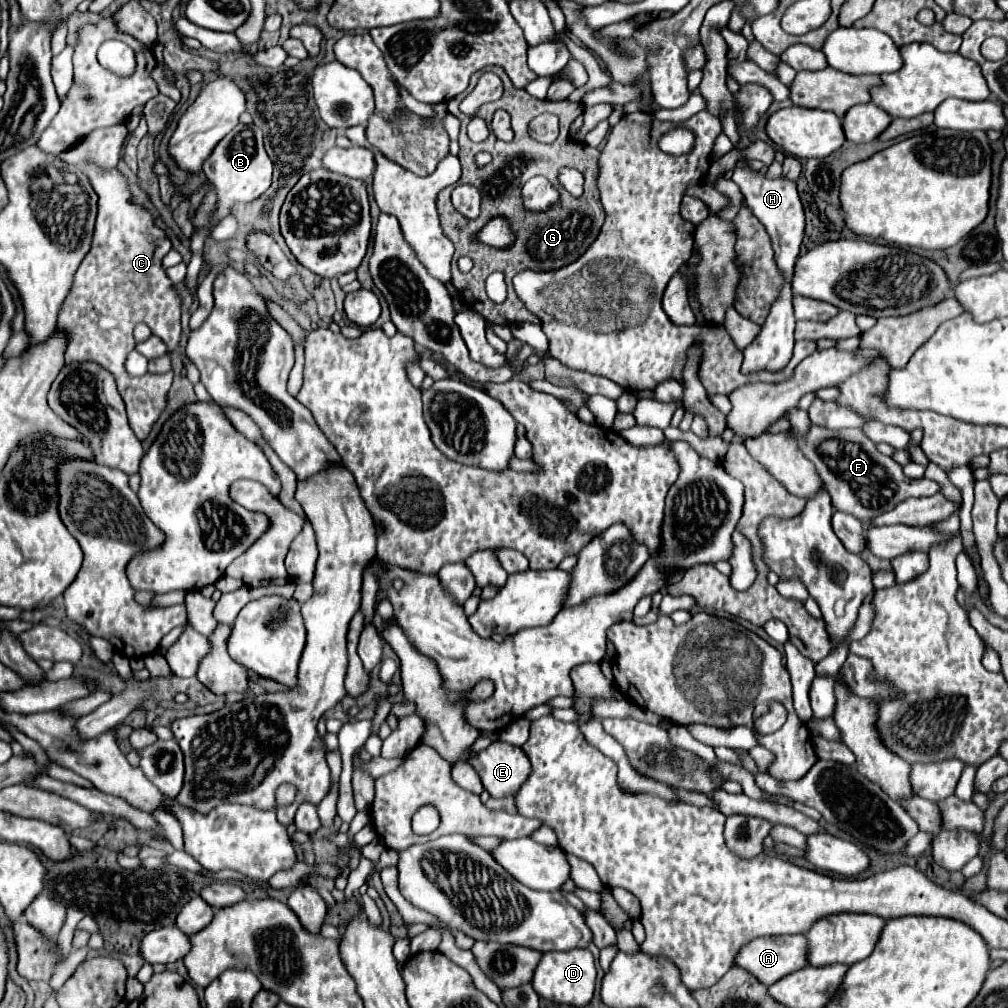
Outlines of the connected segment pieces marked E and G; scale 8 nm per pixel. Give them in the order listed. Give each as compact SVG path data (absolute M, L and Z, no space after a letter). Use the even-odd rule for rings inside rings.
M494 741L488 749L480 751L476 761L470 761L478 771L482 785L494 799L516 797L524 781L528 781L532 765L522 747L504 741Z
M484 67L480 71L476 71L472 77L470 77L470 85L466 89L464 95L460 97L454 97L452 101L448 101L448 111L452 115L456 115L460 119L460 137L458 137L458 143L460 143L460 161L462 161L462 175L460 179L450 185L450 187L444 187L438 197L436 197L436 207L438 207L438 215L440 215L440 225L444 229L444 235L454 243L456 251L454 251L454 259L462 257L462 255L468 255L472 261L474 261L474 269L470 273L460 273L458 267L456 267L456 261L452 261L452 285L464 295L466 299L466 305L472 307L474 311L478 311L486 321L490 323L498 323L498 325L512 325L512 323L522 323L522 321L532 321L532 323L538 323L538 319L528 313L528 309L524 307L524 303L516 297L514 293L514 287L512 287L512 277L518 273L518 271L524 271L524 269L558 269L558 267L564 267L572 261L576 261L592 243L594 239L598 237L598 231L604 223L604 209L600 205L600 197L598 197L598 189L596 189L596 177L598 177L598 155L600 151L586 145L586 143L578 143L578 141L572 141L570 135L568 135L568 129L570 129L570 123L574 123L574 119L578 115L582 115L582 103L574 103L574 101L540 101L532 95L528 95L524 89L516 89L512 85L512 81L508 79L506 71L502 67ZM486 71L492 71L496 73L502 81L504 81L504 95L494 101L494 103L486 103L482 105L478 111L476 111L476 117L482 117L486 123L492 121L492 115L496 109L504 109L510 113L512 117L512 131L514 131L514 139L510 143L502 143L498 141L494 135L490 135L484 143L472 143L468 137L466 137L466 125L470 121L468 115L464 115L458 105L462 103L462 99L476 87L476 81L482 73ZM540 113L554 113L558 115L560 119L560 135L554 143L550 145L544 145L544 143L538 143L536 139L530 141L530 135L528 135L528 123L538 117ZM478 151L492 151L492 163L486 165L486 167L478 167L476 165L476 153ZM558 167L576 167L582 175L584 175L584 193L582 197L574 199L572 195L564 193L564 189L560 189L560 199L556 201L556 205L552 205L550 209L546 211L540 211L540 213L532 213L528 211L524 205L522 205L522 185L536 177L536 175L544 175L552 185L560 187L556 177L558 177ZM458 185L474 185L480 195L482 195L482 211L478 215L478 219L466 219L464 215L460 215L454 205L450 203L450 193L452 189L456 189ZM494 217L506 217L510 221L510 229L514 233L514 243L506 249L498 249L498 247L490 247L490 245L484 245L482 241L476 239L476 233ZM494 271L500 271L504 273L506 277L506 283L508 283L508 299L502 303L502 305L496 305L490 301L490 297L486 295L486 277Z

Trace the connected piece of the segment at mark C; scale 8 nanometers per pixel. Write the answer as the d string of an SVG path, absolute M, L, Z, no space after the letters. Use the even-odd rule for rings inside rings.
M86 165L84 173L98 193L96 231L92 247L74 273L72 289L58 313L58 327L70 335L66 363L92 359L116 377L118 391L126 403L130 427L142 441L166 407L172 371L164 375L146 373L144 377L130 377L124 371L124 361L136 345L132 329L140 321L144 321L170 351L178 347L180 299L162 267L162 257L172 249L172 245L166 233L154 225L152 215L144 207L130 203L128 183L118 169L104 171L94 165Z

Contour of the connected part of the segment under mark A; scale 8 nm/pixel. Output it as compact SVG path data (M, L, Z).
M802 935L758 937L740 947L734 963L760 983L772 985L780 977L806 965L806 941Z

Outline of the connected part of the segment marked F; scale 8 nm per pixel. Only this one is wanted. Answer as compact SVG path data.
M810 425L810 433L804 443L800 443L800 451L816 465L828 493L832 497L832 505L838 511L850 513L860 521L870 521L888 509L894 509L900 501L908 497L936 495L942 491L942 485L932 479L910 479L902 473L902 467L888 455L876 449L876 443L868 439L860 429L816 429Z

